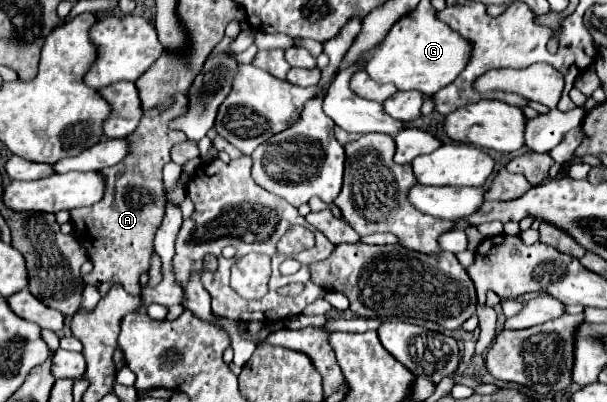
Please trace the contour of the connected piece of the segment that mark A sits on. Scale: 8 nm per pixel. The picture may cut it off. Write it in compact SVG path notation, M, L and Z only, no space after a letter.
M187 92L175 98L171 110L147 110L131 138L131 154L107 170L101 170L107 182L107 194L89 208L71 210L73 232L81 244L87 246L87 256L93 262L93 270L83 278L85 284L93 284L105 296L113 284L123 284L129 294L139 294L139 276L149 270L149 258L153 252L153 236L165 214L163 194L163 166L171 160L169 150L173 142L171 120L187 110Z

